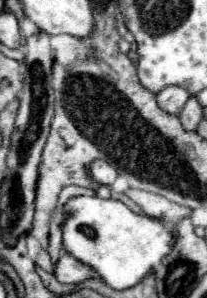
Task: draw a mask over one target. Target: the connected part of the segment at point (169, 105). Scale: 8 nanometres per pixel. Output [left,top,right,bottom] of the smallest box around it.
[158,85,190,113]

